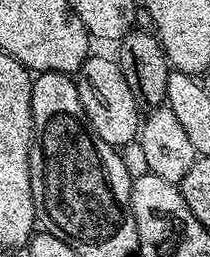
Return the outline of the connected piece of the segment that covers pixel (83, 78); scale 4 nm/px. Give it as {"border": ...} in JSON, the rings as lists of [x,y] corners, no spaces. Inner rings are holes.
{"border":[[[87,57],[83,61],[82,68],[77,71],[77,85],[81,104],[85,108],[85,116],[93,132],[97,132],[97,136],[101,136],[105,144],[122,148],[125,144],[138,139],[141,107],[133,96],[133,88],[129,88],[129,80],[125,80],[125,72],[121,72],[118,61],[114,57]]]}

